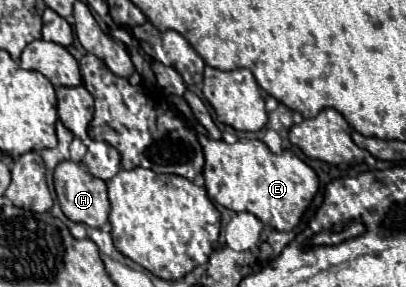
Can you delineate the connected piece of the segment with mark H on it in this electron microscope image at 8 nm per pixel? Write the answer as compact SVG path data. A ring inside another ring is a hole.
M72 160L60 162L60 166L54 172L54 188L56 188L56 196L58 196L62 212L72 222L82 222L82 224L86 224L90 228L102 228L108 222L110 202L108 202L106 182L92 176L84 164L72 162Z

